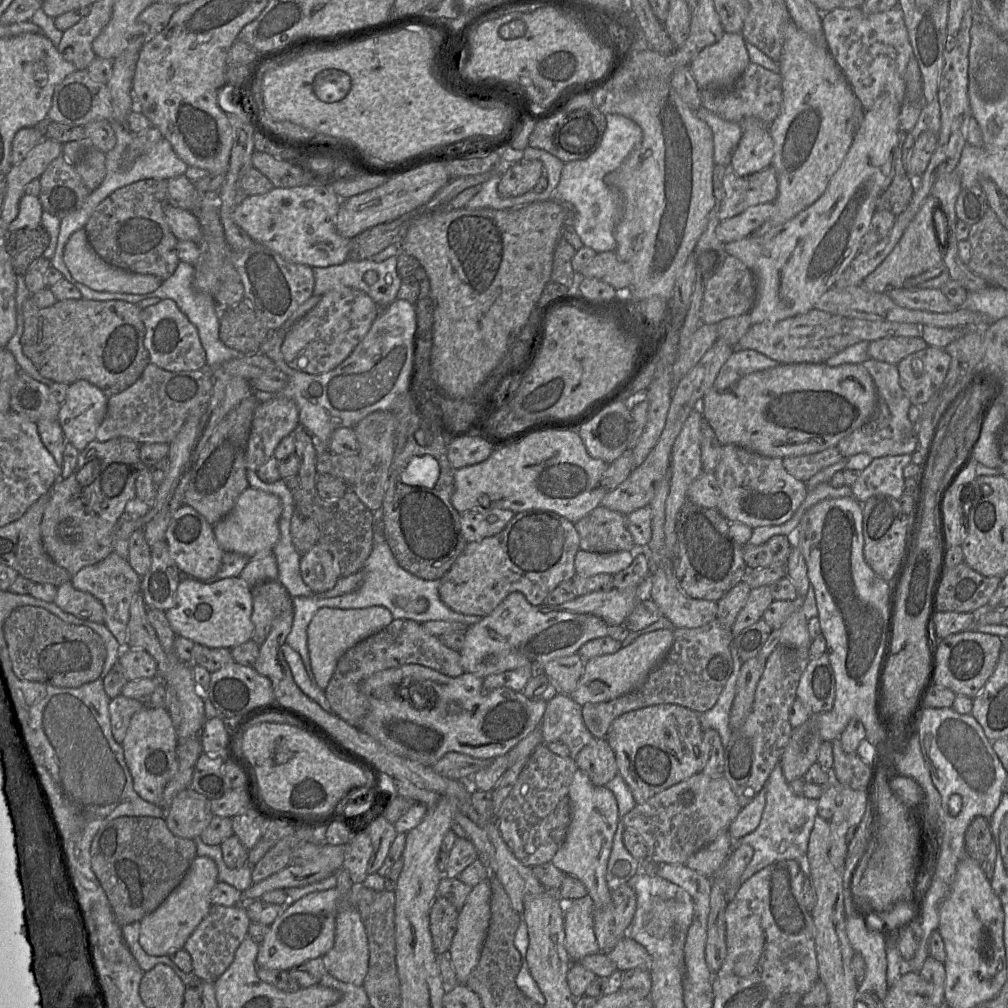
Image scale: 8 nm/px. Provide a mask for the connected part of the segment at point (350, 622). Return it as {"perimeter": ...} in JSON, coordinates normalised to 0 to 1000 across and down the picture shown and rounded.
{"perimeter":[[[379,601],[359,604],[317,604],[310,613],[305,626],[309,664],[314,681],[322,685],[337,652],[359,635],[383,623],[390,615],[388,607]]]}

